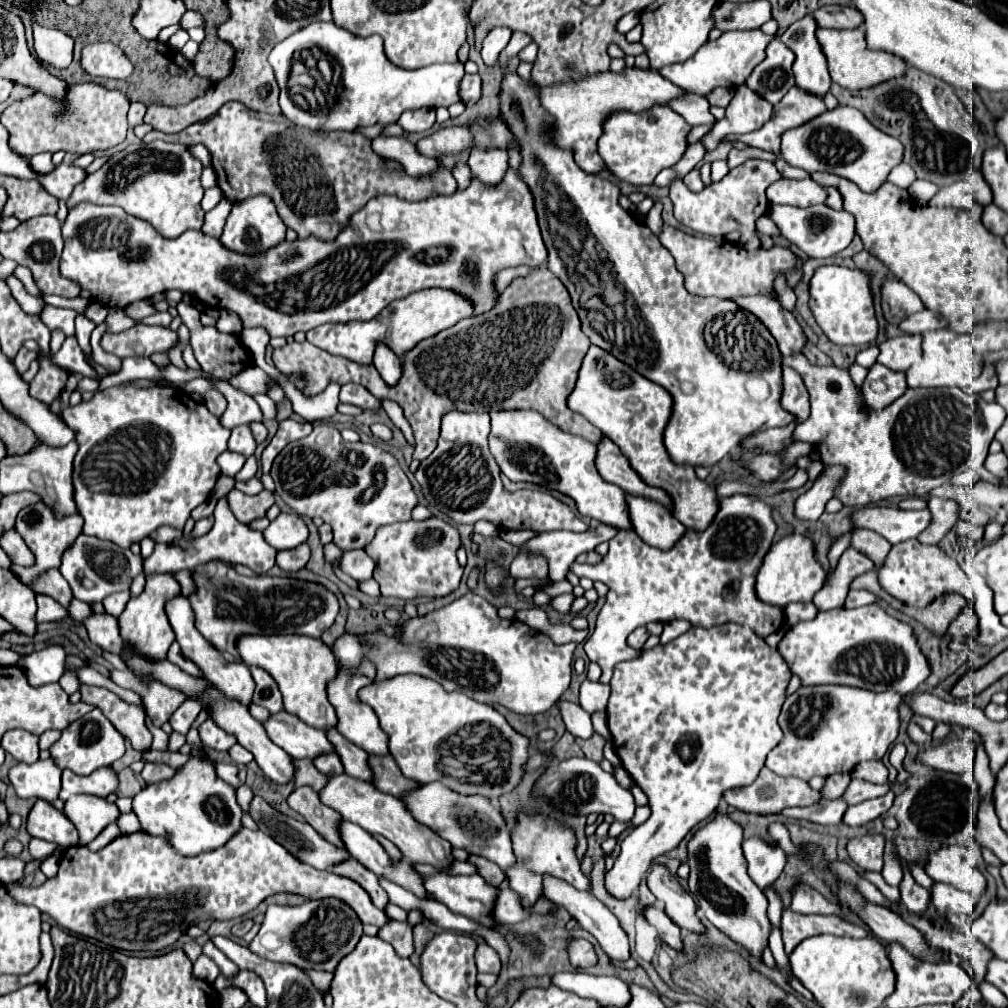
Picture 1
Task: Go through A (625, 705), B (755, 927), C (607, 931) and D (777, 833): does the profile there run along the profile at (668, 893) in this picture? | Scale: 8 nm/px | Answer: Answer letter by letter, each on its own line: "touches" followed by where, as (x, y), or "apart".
A: touches (648, 869)
B: touches (691, 894)
C: apart
D: apart

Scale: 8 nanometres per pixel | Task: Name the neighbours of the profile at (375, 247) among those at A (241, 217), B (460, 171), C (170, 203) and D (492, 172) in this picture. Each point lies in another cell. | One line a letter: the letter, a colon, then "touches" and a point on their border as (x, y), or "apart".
A: touches (247, 253)
B: touches (467, 185)
C: touches (135, 217)
D: touches (489, 183)

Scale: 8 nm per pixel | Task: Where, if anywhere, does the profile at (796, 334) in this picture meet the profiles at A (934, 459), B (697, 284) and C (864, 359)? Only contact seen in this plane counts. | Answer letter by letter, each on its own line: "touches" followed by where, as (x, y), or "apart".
A: touches (791, 353)
B: touches (756, 294)
C: apart

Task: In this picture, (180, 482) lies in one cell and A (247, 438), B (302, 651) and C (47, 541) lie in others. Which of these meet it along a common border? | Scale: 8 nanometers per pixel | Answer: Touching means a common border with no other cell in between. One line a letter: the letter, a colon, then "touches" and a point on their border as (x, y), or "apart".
A: touches (228, 439)
B: apart
C: touches (83, 521)

